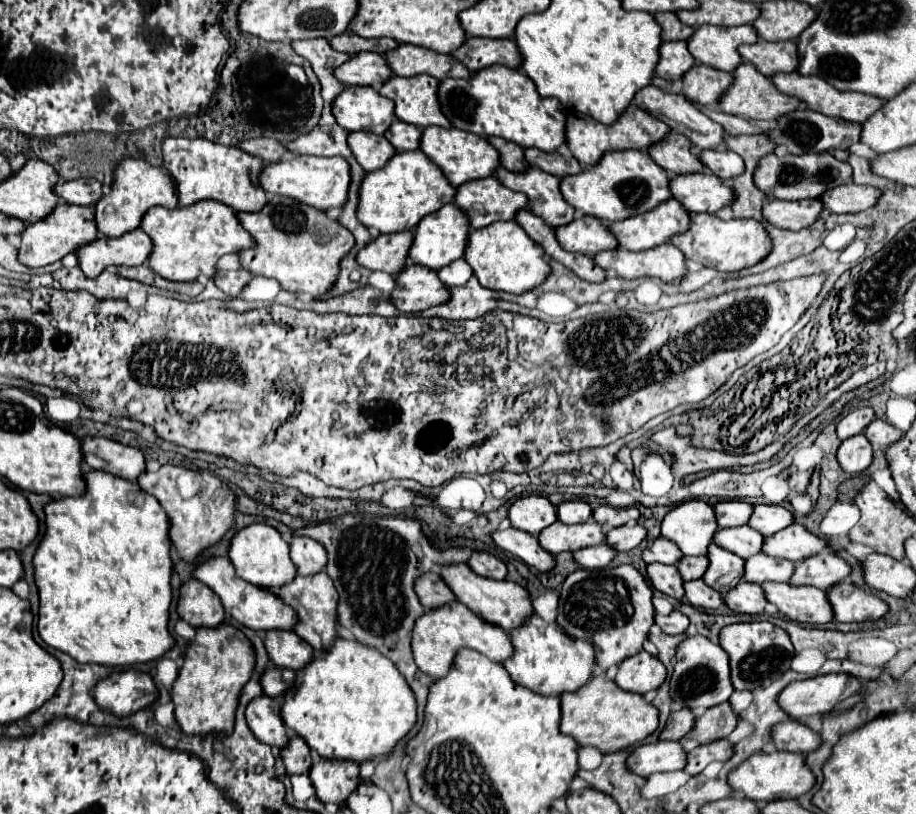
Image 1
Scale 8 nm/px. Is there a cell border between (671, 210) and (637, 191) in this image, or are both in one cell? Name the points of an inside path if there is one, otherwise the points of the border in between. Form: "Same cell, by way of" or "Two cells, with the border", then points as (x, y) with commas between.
Two cells, with the border (608, 223), (621, 222), (623, 219), (632, 218), (633, 215), (645, 214), (647, 211), (653, 210), (655, 207), (660, 206), (661, 203), (672, 198)

